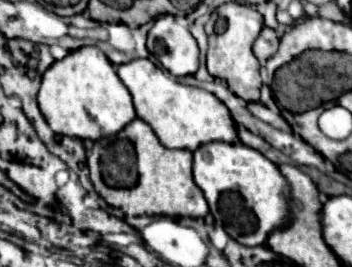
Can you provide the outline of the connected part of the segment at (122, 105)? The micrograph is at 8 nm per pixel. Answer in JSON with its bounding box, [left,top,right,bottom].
[38,45,136,141]

